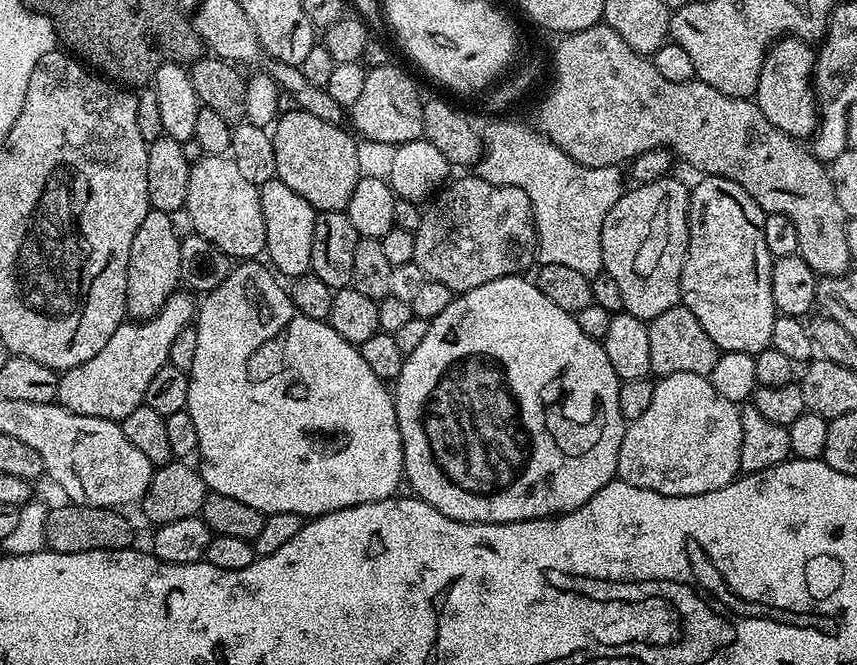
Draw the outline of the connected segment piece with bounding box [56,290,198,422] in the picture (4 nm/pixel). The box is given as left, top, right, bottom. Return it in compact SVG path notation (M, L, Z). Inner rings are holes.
M177 290L173 296L166 302L166 306L156 316L151 316L149 320L139 322L125 322L110 334L110 342L90 358L90 362L82 362L82 366L74 366L67 369L60 376L58 390L56 391L56 400L68 412L82 414L83 416L93 416L94 418L106 418L117 422L126 418L126 414L138 410L138 406L144 403L146 386L150 386L150 381L162 366L168 363L170 346L178 333L183 332L185 328L193 323L194 317L198 311L197 301L193 293L188 290Z

